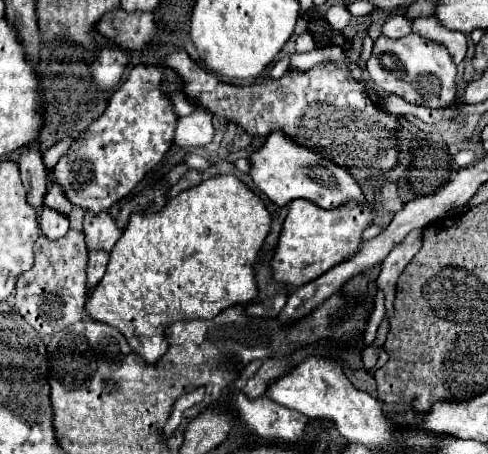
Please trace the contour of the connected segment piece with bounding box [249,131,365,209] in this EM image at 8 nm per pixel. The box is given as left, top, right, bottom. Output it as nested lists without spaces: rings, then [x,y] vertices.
[[[271,133],[259,149],[255,149],[249,157],[251,169],[249,175],[253,183],[279,207],[295,201],[295,199],[309,199],[317,203],[319,207],[333,209],[343,205],[349,199],[357,199],[359,203],[363,201],[363,191],[357,185],[357,181],[349,175],[347,169],[335,165],[327,157],[321,157],[319,153],[305,149],[303,145],[297,145],[289,141],[283,133]]]

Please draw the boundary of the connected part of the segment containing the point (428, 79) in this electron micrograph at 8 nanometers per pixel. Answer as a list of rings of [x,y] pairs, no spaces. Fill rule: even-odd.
[[[381,35],[373,45],[371,59],[367,61],[367,71],[379,87],[383,87],[387,93],[403,97],[407,103],[431,109],[457,107],[457,67],[445,45],[429,41],[421,35],[405,35],[401,39],[387,39]]]

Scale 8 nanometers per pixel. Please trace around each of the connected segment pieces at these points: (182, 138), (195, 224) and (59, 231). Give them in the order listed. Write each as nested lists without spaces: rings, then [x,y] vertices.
[[[203,108],[181,117],[175,129],[175,143],[179,147],[203,147],[213,139],[213,115]]]
[[[219,175],[179,193],[159,213],[135,213],[111,251],[107,271],[87,295],[85,311],[91,319],[117,327],[129,347],[149,363],[159,361],[169,347],[167,327],[175,321],[213,319],[227,307],[249,303],[257,295],[255,261],[271,231],[271,215],[259,195],[233,175]]]
[[[45,207],[43,213],[39,215],[39,229],[41,229],[41,233],[45,237],[55,241],[55,239],[63,237],[69,231],[69,219],[59,215],[59,213],[55,213],[53,209]]]

